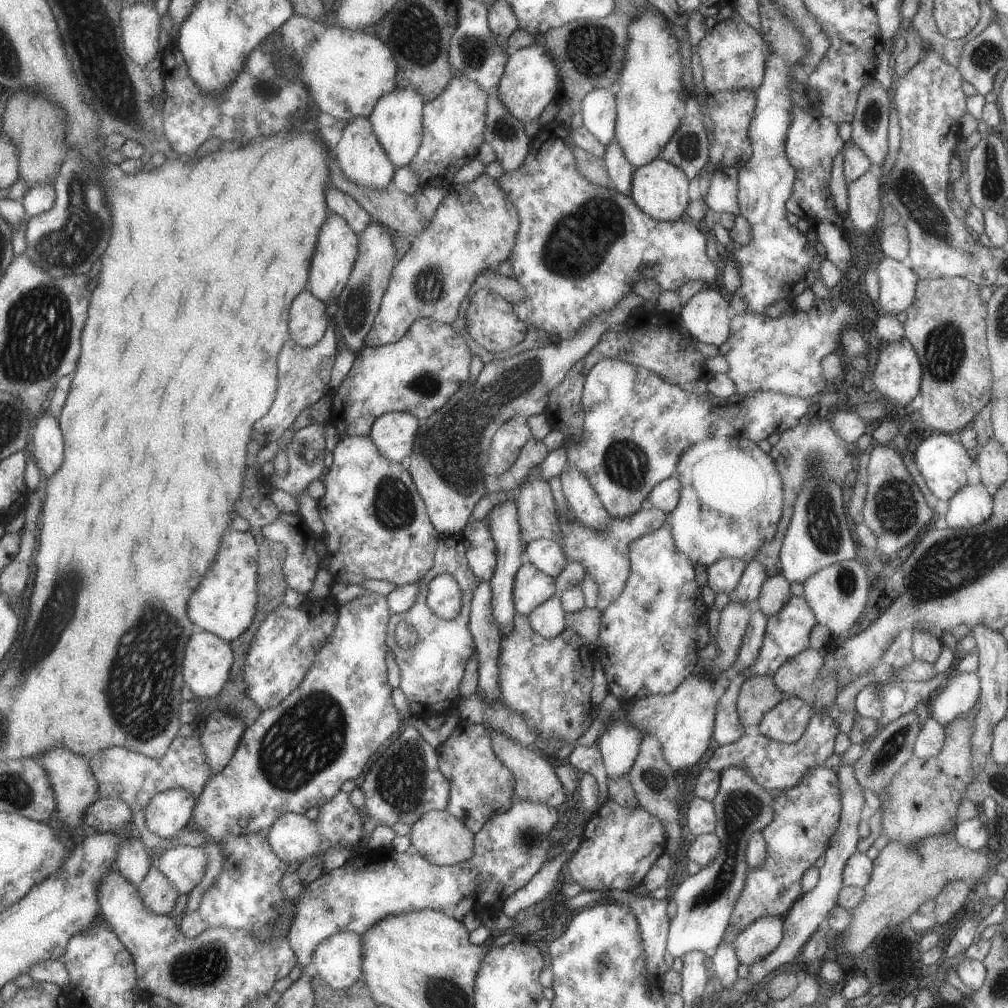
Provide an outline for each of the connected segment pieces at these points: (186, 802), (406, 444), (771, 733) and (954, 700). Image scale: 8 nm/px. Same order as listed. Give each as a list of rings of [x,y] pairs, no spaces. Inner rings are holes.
[[[183,787],[156,794],[144,809],[147,831],[161,838],[179,836],[192,821],[196,806],[194,794]]]
[[[393,411],[375,421],[370,437],[387,458],[405,463],[405,458],[415,450],[415,439],[422,423],[414,414]]]
[[[783,698],[775,707],[763,714],[757,728],[766,738],[781,744],[796,742],[809,723],[811,709],[799,698]]]
[[[961,672],[947,678],[947,684],[925,700],[927,712],[939,725],[945,726],[960,715],[971,713],[979,702],[980,682],[977,672]]]

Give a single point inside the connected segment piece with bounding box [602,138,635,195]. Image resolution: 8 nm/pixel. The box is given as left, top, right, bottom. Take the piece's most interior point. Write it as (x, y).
(619, 169)

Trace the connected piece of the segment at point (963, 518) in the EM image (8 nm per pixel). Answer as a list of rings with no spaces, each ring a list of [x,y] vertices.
[[[965,484],[947,502],[945,521],[948,528],[970,528],[985,522],[992,512],[992,495],[979,484]]]

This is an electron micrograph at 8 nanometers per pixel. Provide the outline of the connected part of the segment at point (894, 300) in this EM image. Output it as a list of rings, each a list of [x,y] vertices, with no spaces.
[[[878,256],[878,261],[872,269],[877,271],[879,279],[878,303],[881,308],[893,315],[909,309],[912,302],[915,300],[915,289],[918,276],[909,268],[907,263],[896,261],[891,257]]]

